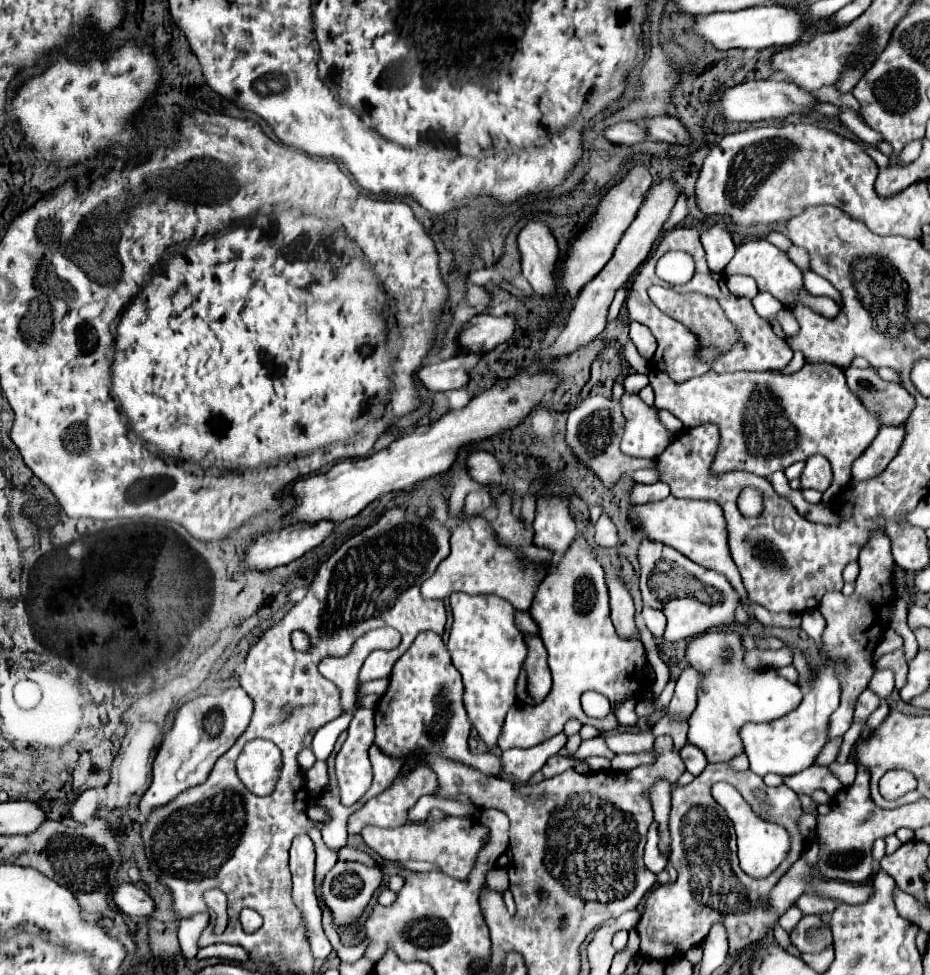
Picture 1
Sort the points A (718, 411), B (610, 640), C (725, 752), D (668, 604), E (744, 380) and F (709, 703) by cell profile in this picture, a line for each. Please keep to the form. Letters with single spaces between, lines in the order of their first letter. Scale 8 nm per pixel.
A E
B
C F
D

